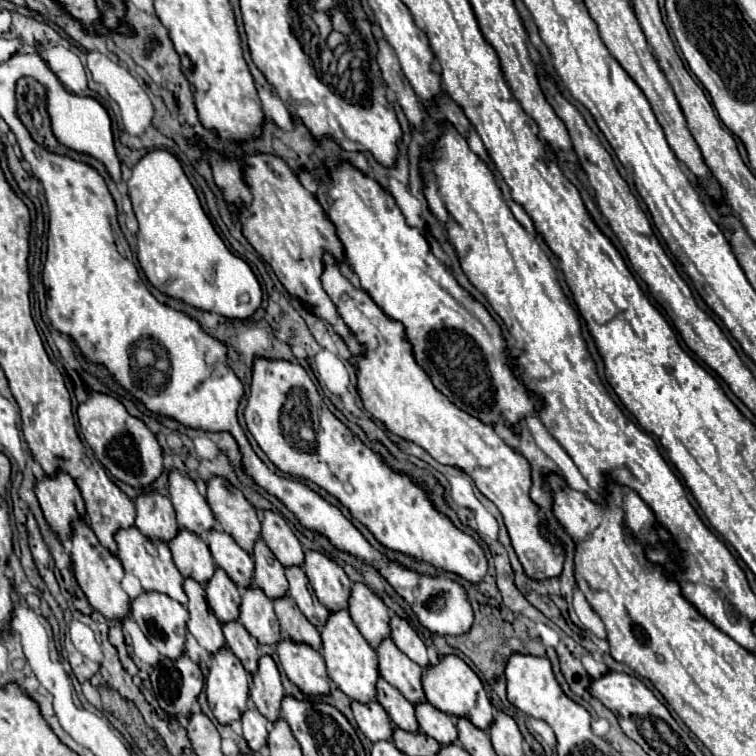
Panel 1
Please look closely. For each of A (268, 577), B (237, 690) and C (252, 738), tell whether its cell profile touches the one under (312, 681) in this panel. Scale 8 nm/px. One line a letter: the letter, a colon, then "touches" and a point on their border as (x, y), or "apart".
A: apart
B: apart
C: apart

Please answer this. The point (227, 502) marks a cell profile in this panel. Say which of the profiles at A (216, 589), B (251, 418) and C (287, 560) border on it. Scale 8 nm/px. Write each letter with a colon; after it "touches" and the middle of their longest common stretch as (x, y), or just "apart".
A: apart
B: apart
C: touches (260, 525)

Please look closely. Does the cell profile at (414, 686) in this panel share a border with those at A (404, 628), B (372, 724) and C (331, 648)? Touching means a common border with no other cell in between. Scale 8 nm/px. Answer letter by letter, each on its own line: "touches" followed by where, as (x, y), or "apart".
A: touches (405, 654)
B: apart
C: touches (378, 662)

